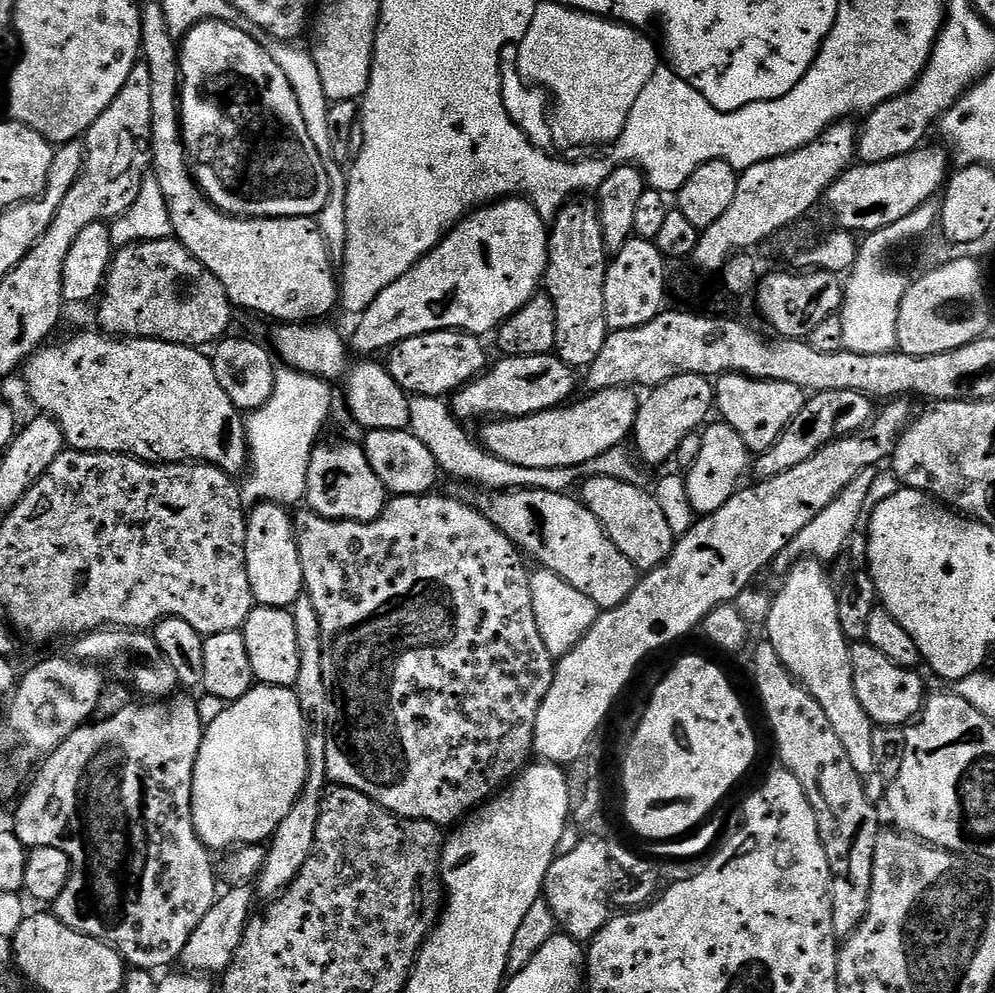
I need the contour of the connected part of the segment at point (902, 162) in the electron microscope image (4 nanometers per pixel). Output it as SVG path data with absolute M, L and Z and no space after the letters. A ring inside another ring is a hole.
M921 146L915 148L910 154L902 154L898 158L890 158L886 162L874 162L873 164L857 163L855 166L846 169L846 171L844 171L843 174L841 174L840 177L830 185L826 193L826 205L828 204L829 210L832 211L833 218L836 219L838 223L840 223L837 225L839 225L843 231L853 234L867 234L870 232L877 232L886 226L894 226L894 222L902 222L902 218L906 218L906 214L914 214L914 210L918 210L923 204L929 203L929 201L933 199L932 195L934 195L936 191L937 195L937 193L939 193L941 189L945 187L946 181L950 176L950 169L948 170L948 160L950 164L950 156L943 147L940 147L941 149L928 147L929 146Z

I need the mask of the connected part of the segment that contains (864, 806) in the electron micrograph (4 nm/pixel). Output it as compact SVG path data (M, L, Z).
M761 642L754 648L752 676L756 679L756 692L776 739L779 763L802 782L802 790L806 790L806 798L816 815L818 834L832 871L832 925L837 937L847 938L866 918L870 906L874 846L882 831L877 805L866 794L864 780L854 770L854 762L850 762L838 730L830 726L826 710L790 674L772 644Z

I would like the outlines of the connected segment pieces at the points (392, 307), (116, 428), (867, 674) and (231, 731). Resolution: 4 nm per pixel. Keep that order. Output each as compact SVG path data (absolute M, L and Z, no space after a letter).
M505 198L497 200L493 203L484 205L483 208L477 208L475 212L464 217L460 223L454 225L447 236L441 240L438 246L434 246L434 250L430 250L421 260L415 264L406 274L402 274L402 278L398 278L398 282L390 282L390 286L386 286L386 290L382 290L382 294L378 294L378 298L374 298L374 302L370 302L370 306L366 311L359 313L358 320L360 325L356 328L356 333L352 336L352 344L360 352L380 352L391 349L393 344L402 342L411 336L418 334L426 334L427 332L441 332L442 330L450 330L451 332L463 330L472 336L481 338L495 333L500 323L506 318L510 318L518 310L522 310L522 306L526 306L526 302L530 302L530 298L534 298L538 289L541 287L544 279L544 271L548 265L548 234L550 228L545 220L540 217L536 207L529 202L527 198Z
M99 330L84 332L65 344L49 343L28 359L22 369L24 384L28 387L28 396L37 404L39 411L45 416L51 416L58 422L64 435L64 443L69 449L78 452L113 452L119 456L133 456L135 460L147 460L150 464L183 464L185 462L203 462L218 466L229 474L243 473L249 467L248 429L245 417L230 402L226 390L218 386L218 378L214 375L211 359L201 349L187 348L184 344L171 344L161 340L130 340L105 336Z
M856 642L851 645L852 677L854 678L854 694L862 702L862 708L871 718L873 725L908 726L924 711L926 691L924 680L919 671L894 666L886 654L878 654L874 646L867 642Z
M257 683L242 698L231 701L227 708L222 710L222 714L205 727L204 741L200 747L198 762L194 766L194 782L192 783L192 817L201 842L210 850L217 850L216 848L231 850L245 844L263 845L274 834L274 830L278 830L278 822L282 822L282 818L286 818L286 814L290 814L290 806L294 806L294 802L306 782L307 773L306 734L302 726L302 709L298 706L295 691L292 688L275 688L269 684Z

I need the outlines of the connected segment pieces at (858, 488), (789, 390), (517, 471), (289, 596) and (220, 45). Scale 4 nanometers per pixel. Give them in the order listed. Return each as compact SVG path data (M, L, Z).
M874 466L867 467L866 470L858 474L858 478L830 506L822 510L809 526L800 530L797 536L776 556L772 563L772 570L775 570L778 576L782 576L800 560L814 559L823 564L830 564L830 561L838 557L845 548L848 539L853 536L861 518L861 522L863 521L866 498L879 471L879 467Z
M736 372L719 377L714 384L714 408L718 416L720 412L719 419L736 431L752 454L770 450L770 446L778 442L782 430L786 430L786 426L794 422L798 410L802 410L805 399L804 389L794 386L794 382L755 380Z
M412 396L410 399L410 422L408 428L424 443L426 450L434 454L441 473L445 477L453 476L456 480L465 480L468 484L477 484L480 490L489 493L510 492L521 488L541 488L547 492L568 490L574 476L571 468L535 468L534 466L514 466L514 462L502 462L494 454L484 449L457 420L451 407L443 399L426 396Z
M258 504L247 517L246 572L250 574L250 588L256 604L291 609L305 591L293 513L282 504Z
M207 20L201 24L195 24L179 45L180 50L180 78L182 83L178 88L178 103L180 106L180 130L184 138L185 153L192 154L196 148L196 160L194 156L194 179L200 191L204 193L208 203L227 216L311 216L316 218L328 201L330 182L327 180L326 169L314 148L306 132L306 121L302 118L301 107L295 98L294 86L286 82L286 74L282 74L282 66L270 58L267 47L259 44L251 31L243 32L243 27L235 24L227 24L221 20Z

